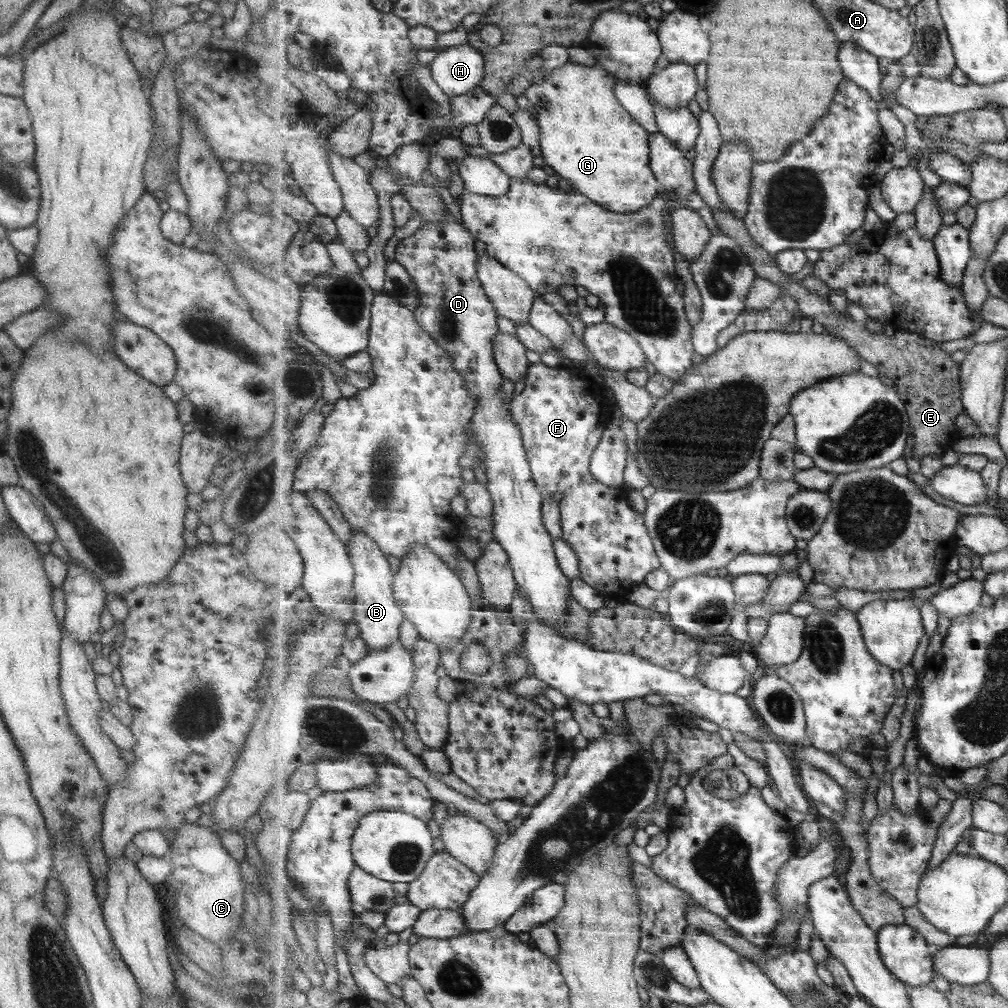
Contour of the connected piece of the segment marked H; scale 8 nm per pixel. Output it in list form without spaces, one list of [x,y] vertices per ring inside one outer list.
[[[468,42],[441,50],[429,64],[433,78],[450,97],[471,92],[485,77],[484,56]]]

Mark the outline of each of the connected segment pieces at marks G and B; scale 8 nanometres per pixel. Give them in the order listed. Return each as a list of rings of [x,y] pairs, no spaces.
[[[567,63],[555,68],[543,84],[531,85],[525,91],[536,108],[540,126],[540,148],[545,163],[571,182],[573,189],[587,195],[607,210],[623,215],[650,205],[659,194],[661,184],[652,169],[650,132],[619,102],[615,87],[617,78],[599,64],[593,66]]]
[[[352,528],[353,538],[350,540],[350,558],[354,562],[355,592],[356,592],[356,624],[360,629],[360,635],[369,651],[381,650],[399,642],[401,638],[401,626],[406,622],[406,614],[399,606],[394,595],[396,574],[391,570],[391,564],[387,555],[375,540],[369,538],[362,530]]]

